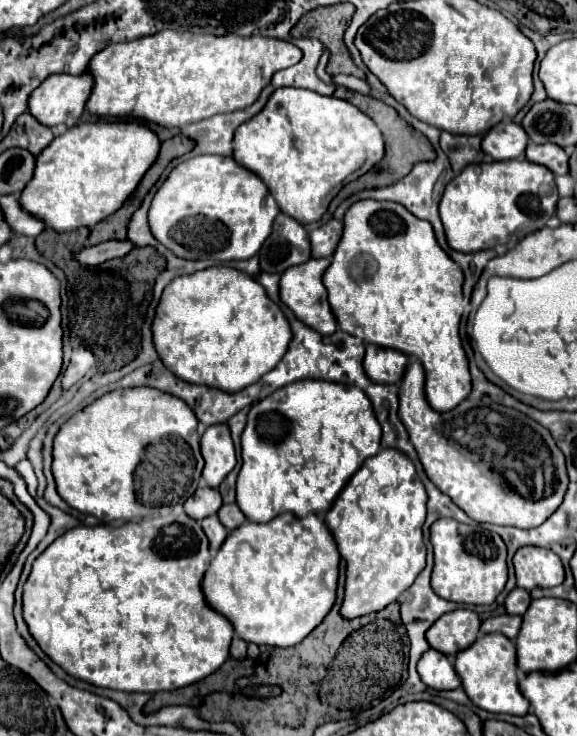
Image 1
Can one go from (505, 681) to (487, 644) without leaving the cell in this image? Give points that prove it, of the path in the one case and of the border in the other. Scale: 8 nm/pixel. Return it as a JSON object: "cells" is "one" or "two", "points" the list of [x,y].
{"cells":"one","points":[[510,672],[498,662]]}

